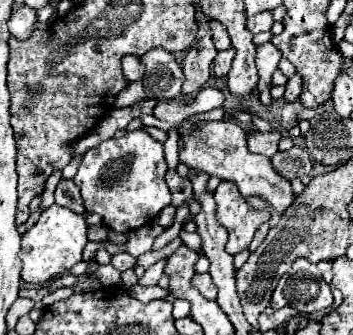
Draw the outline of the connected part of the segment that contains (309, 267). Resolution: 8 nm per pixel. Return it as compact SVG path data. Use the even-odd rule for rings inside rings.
M296 259L290 275L284 275L270 299L270 307L294 307L300 313L316 313L332 305L332 291L324 283L322 273L314 263Z

